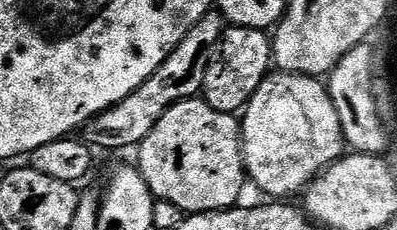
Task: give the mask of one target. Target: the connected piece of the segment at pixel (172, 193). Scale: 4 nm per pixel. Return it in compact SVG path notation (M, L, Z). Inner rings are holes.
M202 99L177 103L157 119L157 127L137 146L137 153L138 171L152 194L158 200L177 203L184 214L220 213L240 204L243 181L245 185L243 131L234 113L213 111Z

